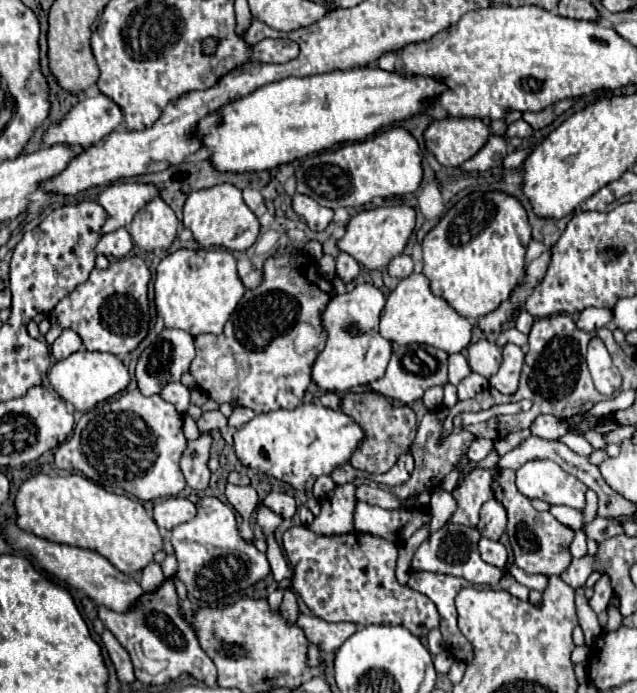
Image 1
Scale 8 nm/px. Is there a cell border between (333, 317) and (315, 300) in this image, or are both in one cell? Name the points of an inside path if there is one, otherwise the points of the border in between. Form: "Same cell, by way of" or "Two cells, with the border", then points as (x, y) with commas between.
Two cells, with the border (318, 354), (324, 349), (326, 341), (326, 333), (323, 329), (323, 323), (321, 323), (321, 317), (324, 308), (332, 299), (334, 293)

